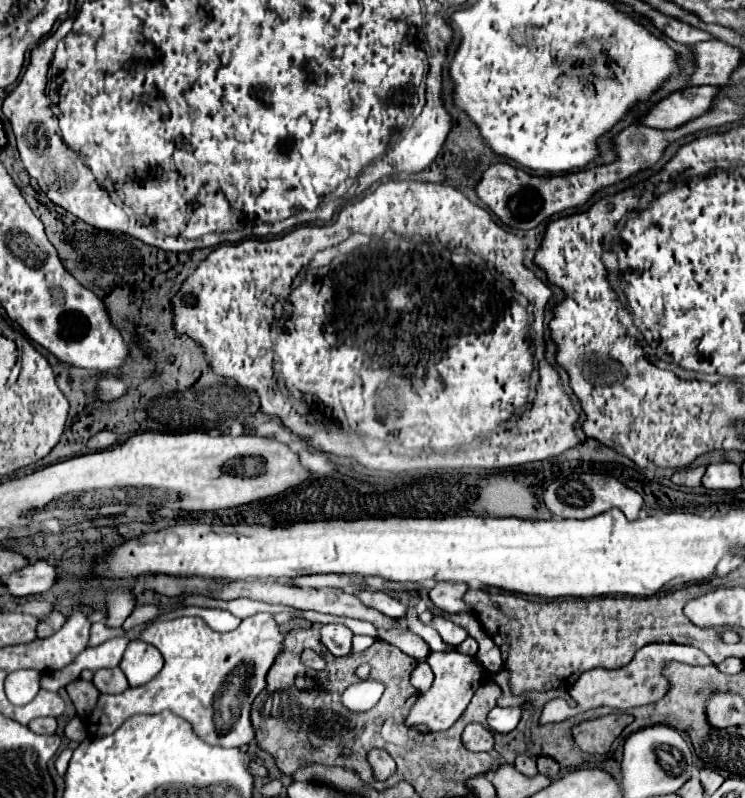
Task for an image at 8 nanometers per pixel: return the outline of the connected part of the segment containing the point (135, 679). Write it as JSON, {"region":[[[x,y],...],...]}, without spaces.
{"region":[[[133,640],[127,644],[119,666],[125,672],[129,686],[141,686],[147,684],[163,668],[163,656],[155,646],[141,640]]]}

